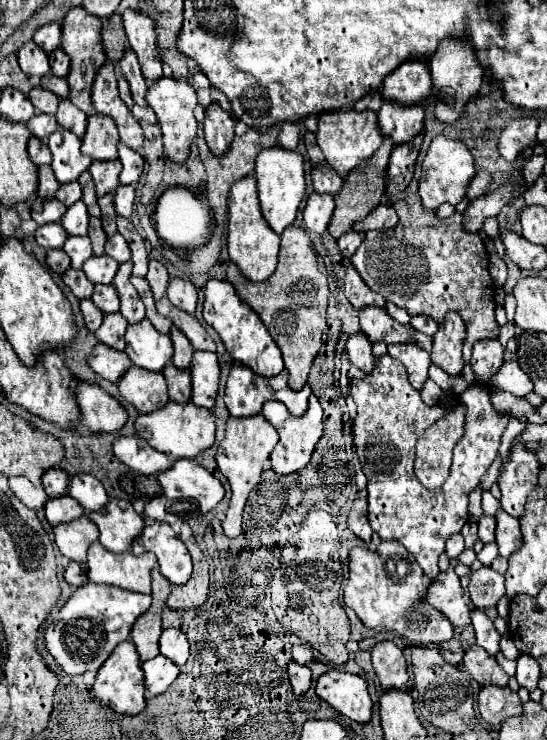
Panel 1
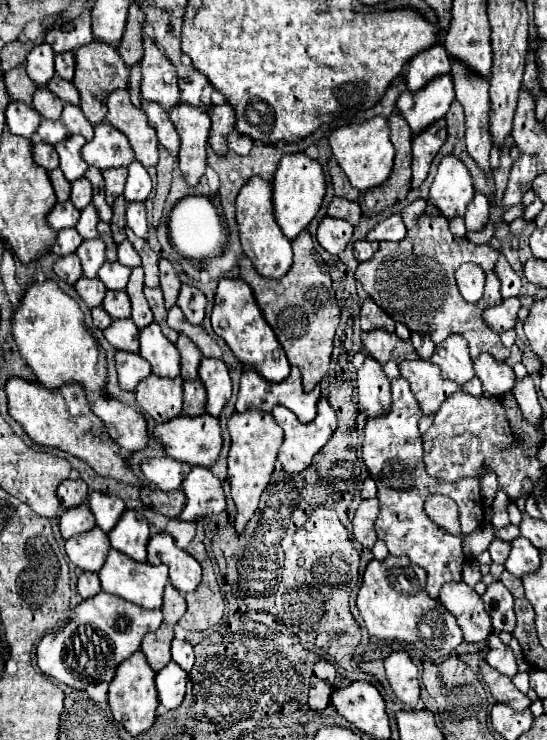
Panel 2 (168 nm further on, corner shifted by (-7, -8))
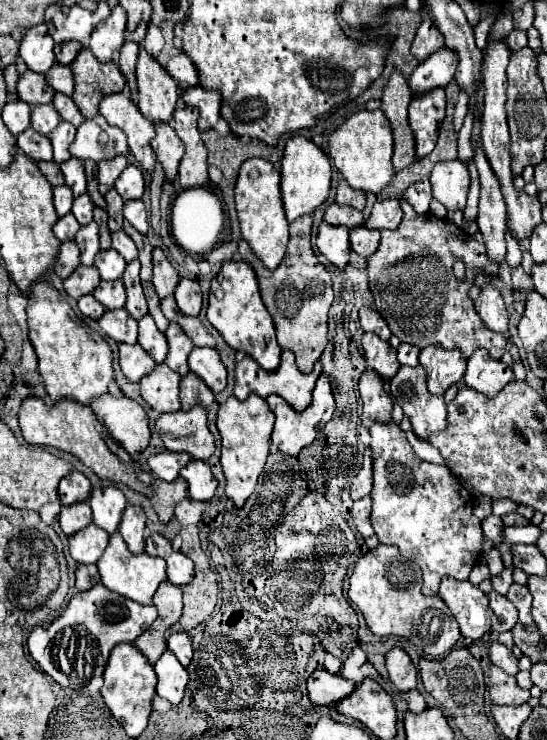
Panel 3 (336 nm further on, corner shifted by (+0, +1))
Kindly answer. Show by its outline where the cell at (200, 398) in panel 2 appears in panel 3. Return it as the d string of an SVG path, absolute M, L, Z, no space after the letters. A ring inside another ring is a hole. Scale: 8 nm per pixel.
M187 373L185 377L181 377L181 409L189 411L195 405L201 407L211 407L215 401L215 395L209 391L209 387L195 375L195 373Z

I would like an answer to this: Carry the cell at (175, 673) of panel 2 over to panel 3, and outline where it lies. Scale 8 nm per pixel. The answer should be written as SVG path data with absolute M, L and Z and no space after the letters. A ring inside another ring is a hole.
M165 651L161 659L155 663L157 673L157 695L177 705L183 699L183 689L189 681L189 675L185 667L177 661L177 657L171 651Z

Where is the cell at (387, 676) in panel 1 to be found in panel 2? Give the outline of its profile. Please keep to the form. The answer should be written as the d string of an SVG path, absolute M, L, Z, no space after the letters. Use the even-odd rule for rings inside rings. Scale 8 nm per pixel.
M392 652L386 660L386 676L394 694L408 706L416 706L420 700L420 682L418 682L418 668L410 660L406 652Z

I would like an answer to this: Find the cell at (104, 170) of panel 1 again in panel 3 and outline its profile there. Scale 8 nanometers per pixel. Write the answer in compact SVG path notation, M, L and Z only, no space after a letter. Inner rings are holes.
M115 157L109 161L101 161L99 163L99 171L97 171L97 179L99 179L99 191L105 195L113 183L117 181L117 177L121 175L121 171L127 167L127 159L125 157Z

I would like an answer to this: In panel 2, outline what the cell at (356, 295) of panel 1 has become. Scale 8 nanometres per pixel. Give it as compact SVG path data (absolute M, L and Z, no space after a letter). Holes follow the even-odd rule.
M372 300L362 304L360 322L362 322L362 330L364 332L370 332L374 328L382 328L386 332L394 332L394 320L384 310L380 310Z

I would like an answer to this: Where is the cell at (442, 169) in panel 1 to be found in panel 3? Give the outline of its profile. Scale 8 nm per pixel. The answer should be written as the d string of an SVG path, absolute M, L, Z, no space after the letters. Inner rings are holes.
M439 161L431 171L433 197L447 207L447 211L465 209L469 191L469 171L461 161Z

